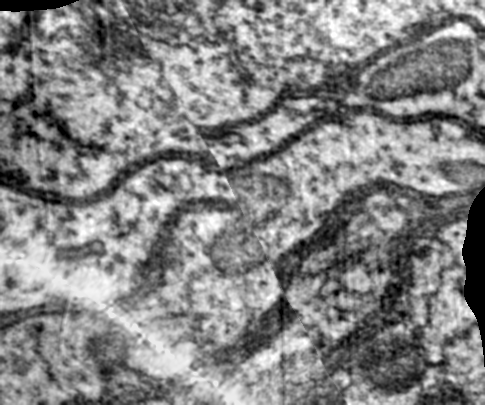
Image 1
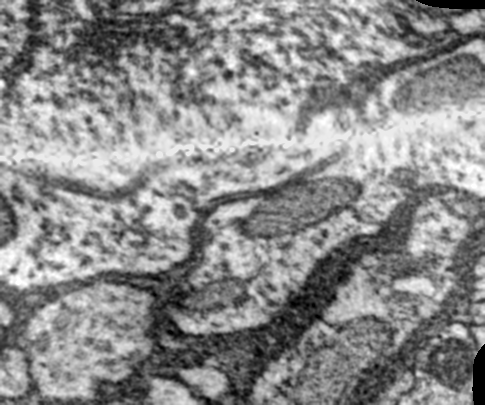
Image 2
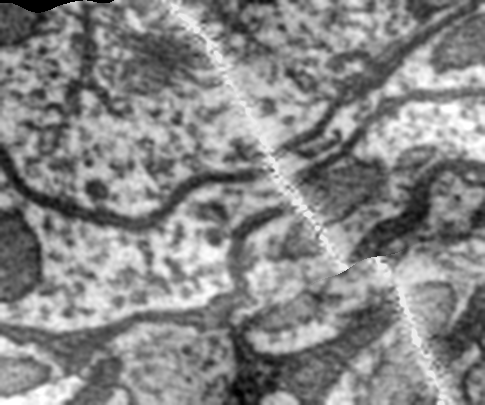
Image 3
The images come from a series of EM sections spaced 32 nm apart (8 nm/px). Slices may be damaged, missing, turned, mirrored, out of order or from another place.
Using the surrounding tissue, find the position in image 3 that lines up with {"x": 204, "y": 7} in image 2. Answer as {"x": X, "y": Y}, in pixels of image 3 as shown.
{"x": 248, "y": 20}

